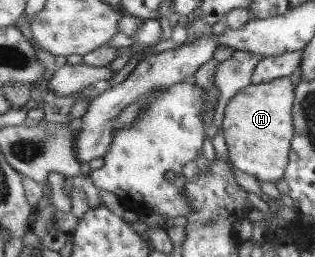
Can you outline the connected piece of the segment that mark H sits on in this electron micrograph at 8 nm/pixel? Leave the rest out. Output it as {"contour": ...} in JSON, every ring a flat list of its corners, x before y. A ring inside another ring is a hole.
{"contour":[[282,76,269,82,247,84,228,100,220,124,225,133,229,159,235,169,252,175,259,182,276,183,283,177,294,137,294,90,290,76]]}

